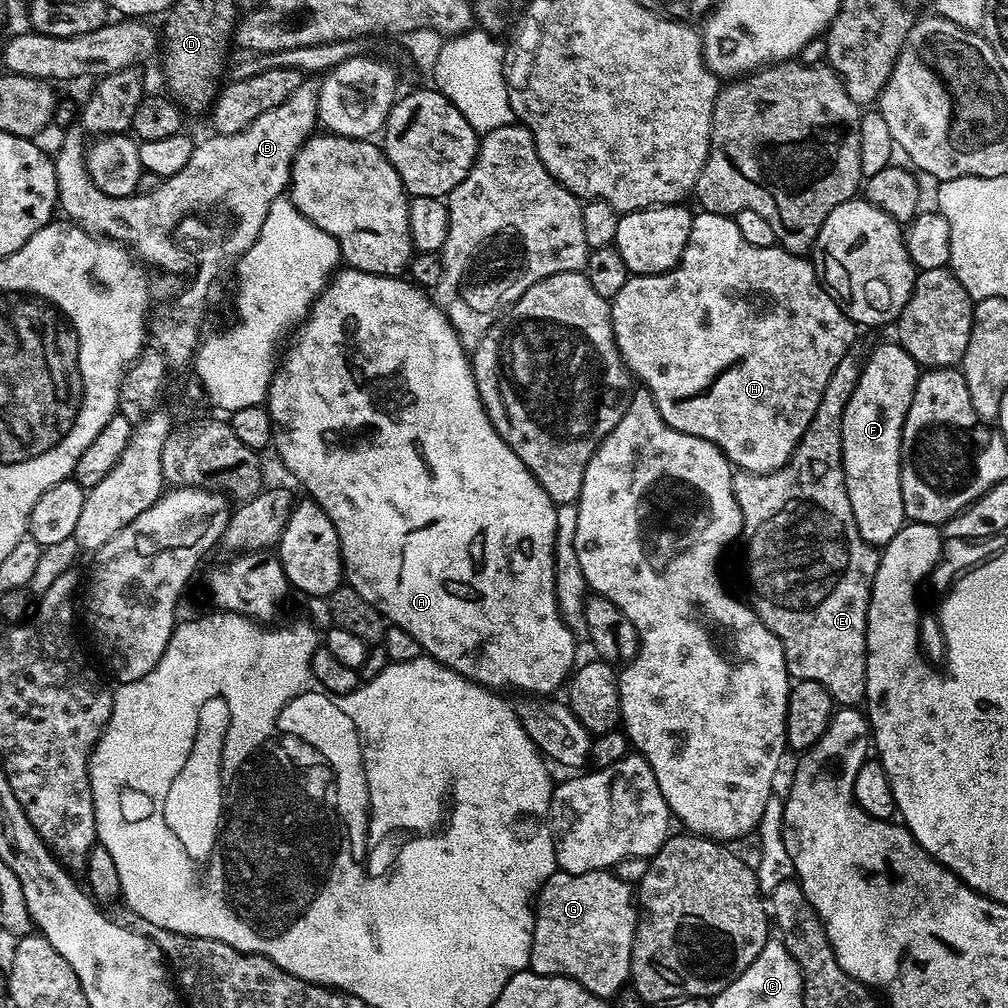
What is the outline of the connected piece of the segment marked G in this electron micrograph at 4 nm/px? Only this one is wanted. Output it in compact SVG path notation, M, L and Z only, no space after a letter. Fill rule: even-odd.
M557 870L540 891L544 900L536 897L534 914L548 916L548 928L560 932L560 940L564 940L564 948L568 948L568 960L576 960L580 952L584 952L588 960L596 960L596 972L572 972L569 978L577 980L596 996L615 997L621 991L619 988L629 983L632 974L632 947L638 915L633 885L608 870L599 875L582 876Z

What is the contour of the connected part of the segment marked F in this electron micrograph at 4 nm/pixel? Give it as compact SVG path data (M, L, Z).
M898 342L880 344L864 360L864 369L860 371L858 386L854 386L854 394L850 394L850 402L846 402L846 410L842 418L842 464L846 494L850 498L850 510L854 510L854 522L858 526L858 534L866 538L873 546L889 544L906 523L902 506L902 426L906 418L906 410L910 410L910 402L914 398L916 383L922 371L910 354Z

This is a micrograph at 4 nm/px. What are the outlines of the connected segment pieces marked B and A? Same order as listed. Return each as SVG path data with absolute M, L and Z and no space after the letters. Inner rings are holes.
M305 78L282 106L258 114L258 118L238 134L209 135L209 140L201 144L199 141L193 147L190 162L186 162L178 174L161 179L153 193L131 196L102 194L102 190L94 186L88 167L84 165L85 130L79 122L71 124L63 129L60 149L54 152L59 211L65 212L69 221L93 236L127 246L145 265L167 270L178 259L178 244L172 236L178 220L183 216L211 213L211 208L221 208L225 212L223 215L232 221L235 229L232 248L236 248L241 257L254 246L258 230L262 230L262 222L266 222L270 202L285 195L298 150L317 131L319 97L320 80Z
M344 266L333 275L328 285L324 287L322 295L312 303L312 308L308 312L308 319L295 329L291 340L292 345L289 346L288 353L285 356L283 353L282 363L277 367L276 373L272 375L272 381L268 387L266 409L274 425L274 449L281 456L282 462L297 476L299 487L301 489L305 488L308 491L305 493L315 500L318 506L322 506L322 510L334 522L336 533L340 536L340 558L344 561L344 576L346 577L347 587L358 590L358 594L362 594L362 598L366 598L366 602L373 604L383 614L385 621L389 625L406 630L406 634L414 634L414 638L418 638L421 649L431 656L432 659L439 662L439 664L446 665L450 670L462 674L467 680L472 680L476 684L482 684L484 687L493 690L517 688L520 694L535 694L540 698L547 697L549 694L559 693L556 691L560 687L560 691L565 687L566 681L569 679L570 673L577 663L577 637L568 629L568 624L560 616L560 607L556 604L557 505L553 504L552 499L546 494L546 490L542 490L542 486L534 478L532 471L524 465L522 458L518 458L518 454L514 454L514 450L510 450L510 446L506 446L506 442L498 434L498 430L494 430L494 426L490 422L490 418L480 401L478 386L474 382L469 353L460 345L460 339L458 339L456 332L452 329L451 322L444 317L444 312L437 306L435 299L423 287L419 287L407 279L359 272L356 268Z

